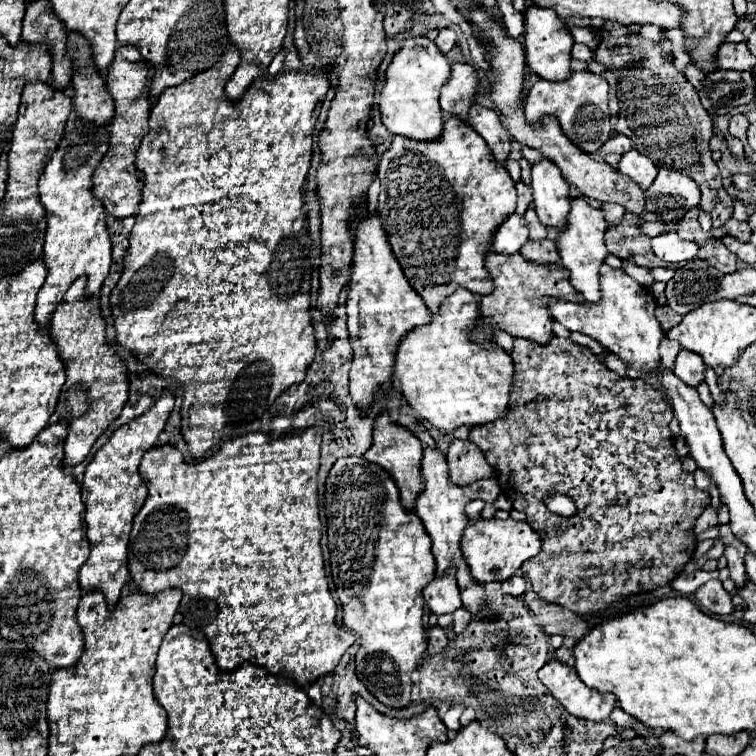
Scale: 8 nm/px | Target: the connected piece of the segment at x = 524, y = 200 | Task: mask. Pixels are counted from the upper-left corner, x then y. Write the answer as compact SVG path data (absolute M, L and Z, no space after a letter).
M518 181L518 183L516 183L516 189L518 189L516 213L524 213L526 207L532 203L532 191L530 191L530 187L528 187L524 181Z

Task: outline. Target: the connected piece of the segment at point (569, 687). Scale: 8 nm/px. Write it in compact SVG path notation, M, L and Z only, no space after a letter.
M550 659L538 677L570 715L586 721L606 721L618 703L612 693L598 693L580 683L576 671L556 659Z

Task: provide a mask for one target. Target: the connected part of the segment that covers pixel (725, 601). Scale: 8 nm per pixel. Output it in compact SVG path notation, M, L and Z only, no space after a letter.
M710 579L696 593L696 601L700 607L716 619L730 619L736 613L736 605L732 603L732 595L722 585L720 579Z

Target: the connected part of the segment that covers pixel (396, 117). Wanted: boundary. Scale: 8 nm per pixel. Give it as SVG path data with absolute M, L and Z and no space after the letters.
M424 35L404 39L402 49L392 57L386 69L386 81L380 93L380 113L386 129L410 139L436 139L444 121L438 97L448 75L450 63L434 41Z

